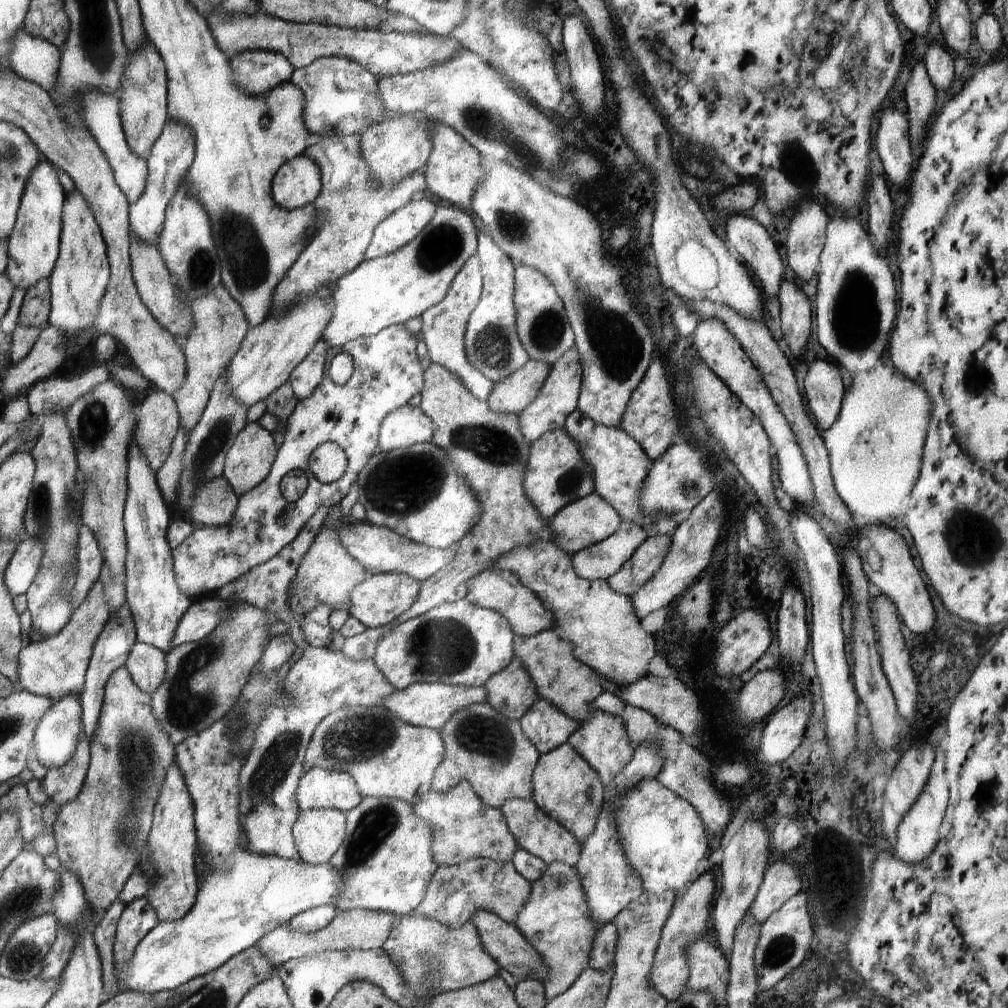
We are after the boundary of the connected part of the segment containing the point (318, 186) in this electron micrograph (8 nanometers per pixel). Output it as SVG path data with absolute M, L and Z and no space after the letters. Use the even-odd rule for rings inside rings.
M306 152L288 161L288 166L276 175L272 181L272 198L276 198L276 206L286 210L302 208L313 204L322 192L322 172Z

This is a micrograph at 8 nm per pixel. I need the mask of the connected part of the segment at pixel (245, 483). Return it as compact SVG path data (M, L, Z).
M258 421L247 423L246 428L242 429L239 436L235 438L228 453L225 476L234 487L235 493L244 496L270 476L270 466L274 464L275 460L276 446L274 446L272 434L268 430L264 430Z

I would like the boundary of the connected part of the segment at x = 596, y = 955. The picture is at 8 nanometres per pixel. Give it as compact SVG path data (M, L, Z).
M608 922L608 924L598 927L595 932L594 948L591 950L590 966L600 971L614 967L618 942L618 928L614 922Z

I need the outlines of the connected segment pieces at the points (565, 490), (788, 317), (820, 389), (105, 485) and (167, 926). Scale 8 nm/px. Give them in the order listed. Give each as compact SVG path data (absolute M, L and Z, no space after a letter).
M564 426L531 443L531 453L524 470L524 490L544 522L550 521L570 502L580 500L596 490L594 472L584 458L584 450L580 450L580 444L564 430Z
M784 280L776 299L780 305L780 318L783 338L792 352L792 356L800 356L806 348L812 330L812 306L792 282Z
M820 360L814 362L804 378L808 406L818 426L828 430L839 418L846 387L842 386L841 372L836 366Z
M114 377L100 384L92 394L80 398L69 410L68 422L72 428L72 438L76 444L76 452L79 455L80 478L86 480L86 500L84 500L84 512L82 519L98 536L102 554L106 558L101 578L108 594L108 602L112 606L112 616L116 616L128 602L128 533L125 523L127 502L130 492L130 458L132 458L132 442L137 438L136 429L139 425L139 417L136 416L138 406L132 396L128 396L130 389L124 384L116 384Z
M224 717L212 728L204 730L184 740L177 746L177 761L180 770L190 788L190 794L196 804L196 826L198 827L199 844L208 860L208 872L199 878L200 892L198 902L192 912L182 920L161 922L140 943L134 960L120 972L115 971L120 987L124 984L129 990L152 994L160 991L179 989L194 978L211 975L221 966L227 964L236 954L250 949L260 938L284 926L300 913L322 905L334 905L336 892L342 886L340 874L332 864L314 865L302 859L282 858L279 855L256 854L240 846L240 771L247 756L242 756L238 740L228 734L230 718Z

